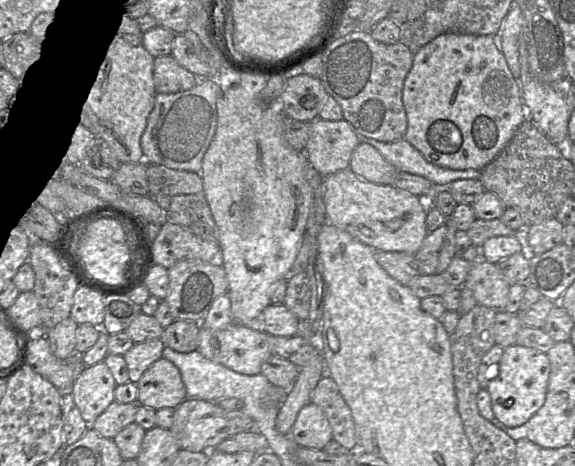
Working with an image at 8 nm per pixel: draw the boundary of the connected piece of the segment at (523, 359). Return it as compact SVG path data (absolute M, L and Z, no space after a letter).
M514 344L504 349L498 365L498 375L489 381L487 387L493 413L507 427L521 426L545 403L550 375L549 358L540 350Z

